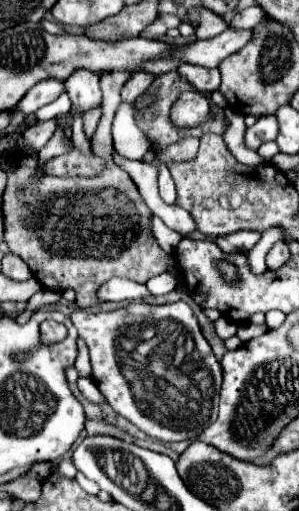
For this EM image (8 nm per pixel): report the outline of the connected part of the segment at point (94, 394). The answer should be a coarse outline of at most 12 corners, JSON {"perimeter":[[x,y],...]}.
{"perimeter":[[80,378],[80,392],[96,406],[106,404],[90,378]]}

